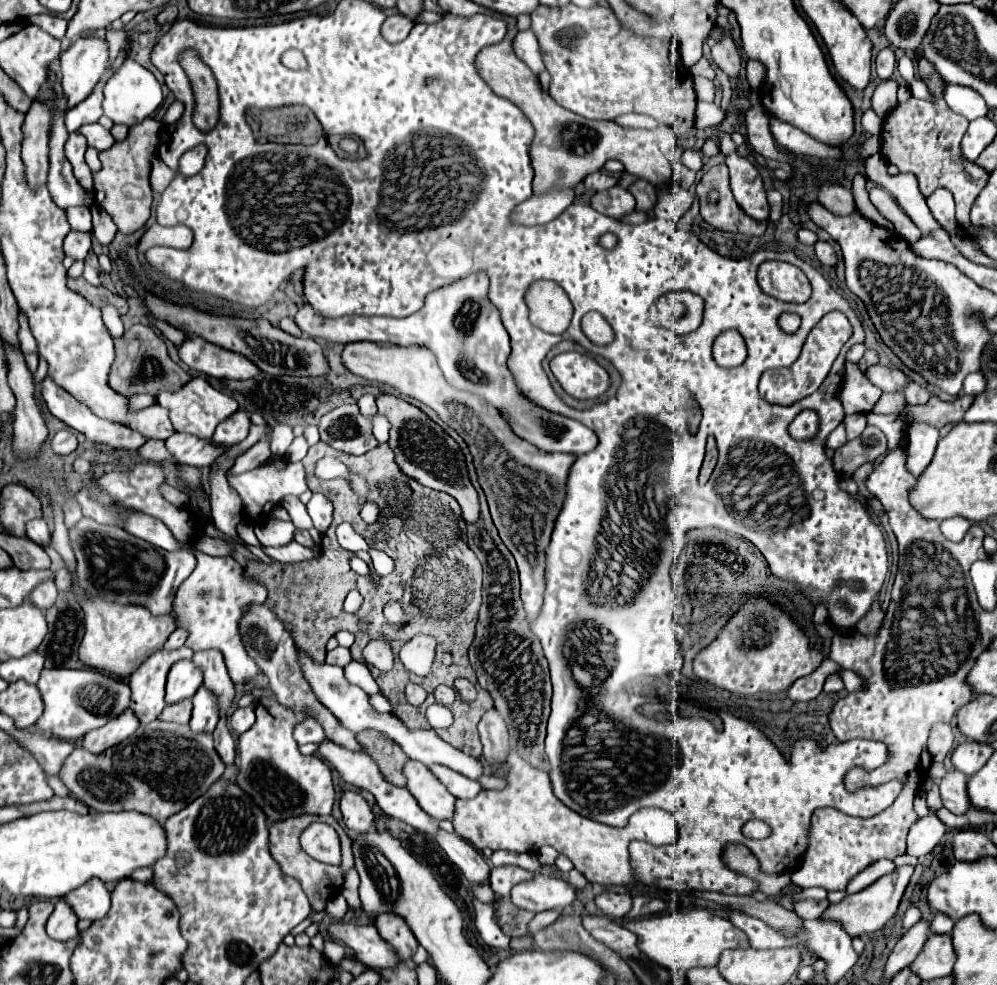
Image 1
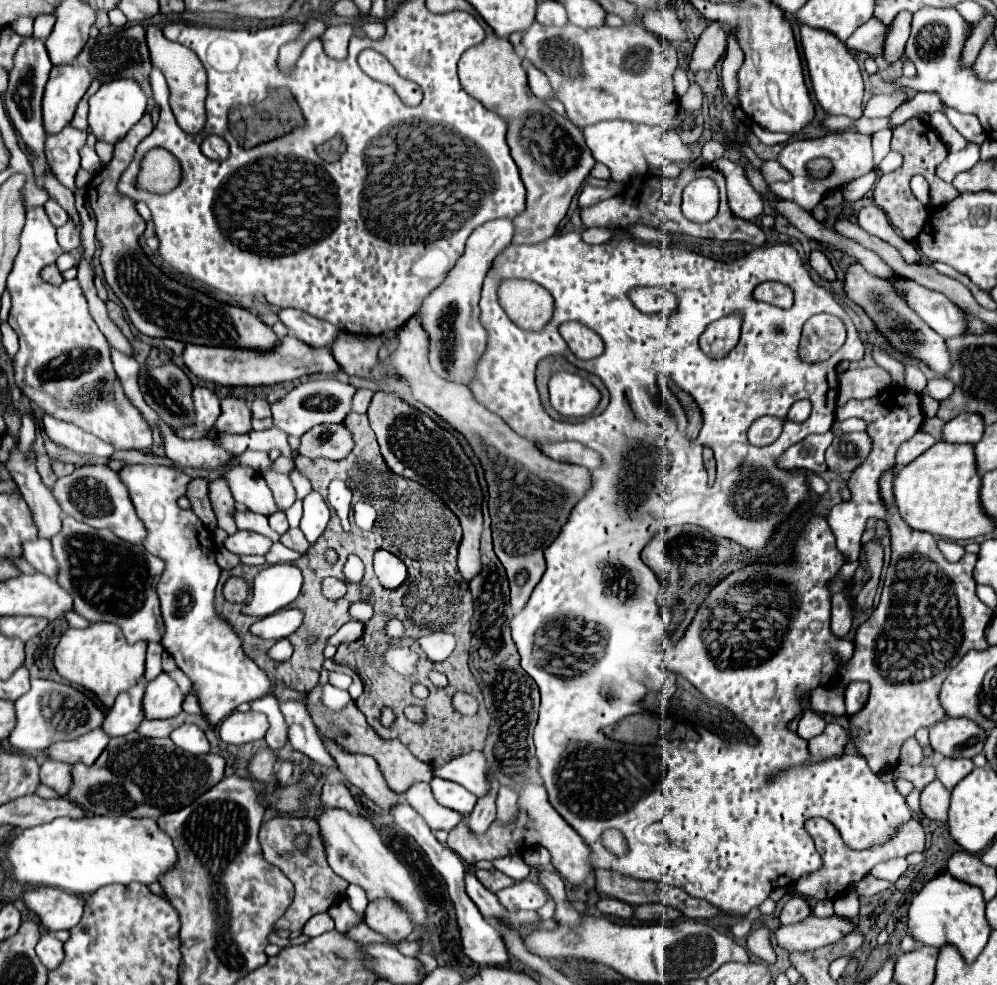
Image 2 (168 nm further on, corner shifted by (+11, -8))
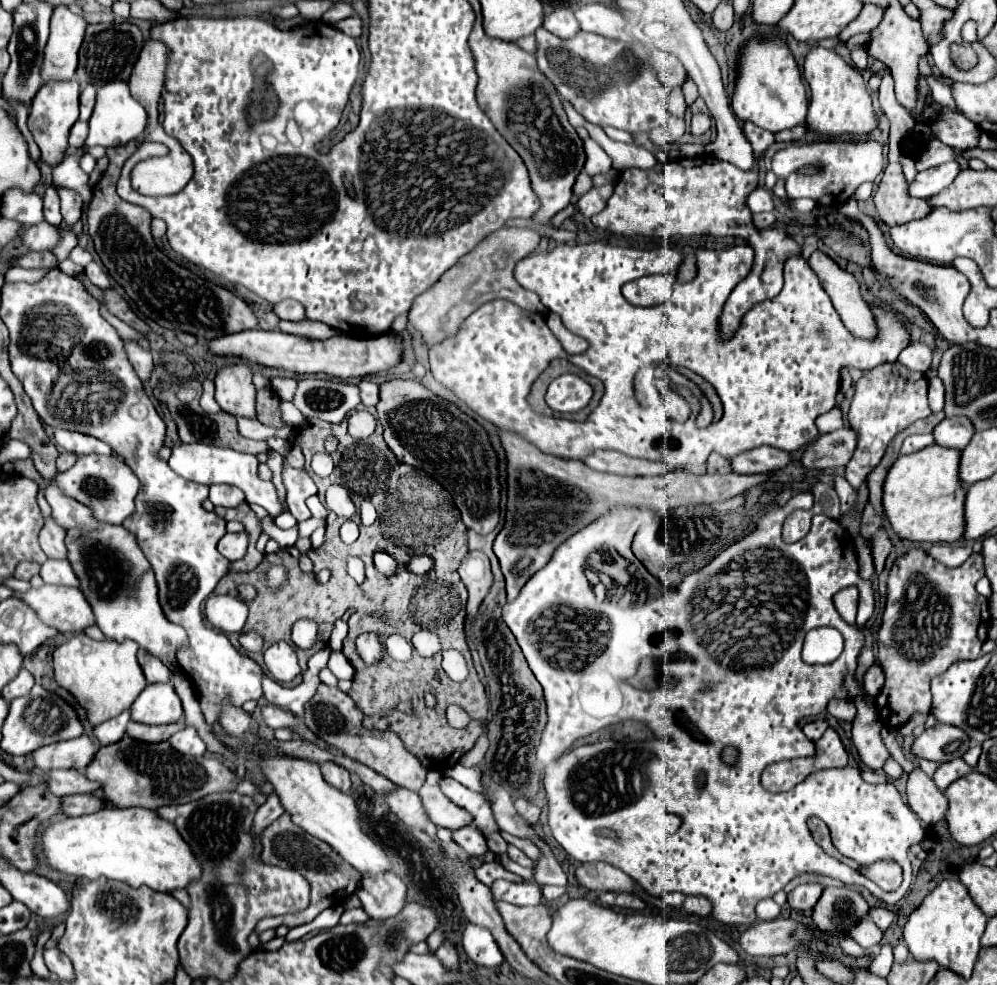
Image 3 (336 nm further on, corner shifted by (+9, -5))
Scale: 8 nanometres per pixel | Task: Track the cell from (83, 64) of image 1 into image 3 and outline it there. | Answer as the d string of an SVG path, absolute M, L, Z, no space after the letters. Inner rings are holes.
M71 79L71 81L47 81L39 89L39 93L35 95L35 101L31 105L27 127L29 127L35 143L41 149L41 159L51 167L55 167L65 157L65 149L69 147L67 145L69 129L73 127L73 123L79 117L79 95L81 95L81 87L75 79Z

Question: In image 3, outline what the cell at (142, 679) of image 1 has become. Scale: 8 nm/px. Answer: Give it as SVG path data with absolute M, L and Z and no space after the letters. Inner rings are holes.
M125 709L125 711L119 713L117 717L99 723L99 725L95 727L95 737L97 737L97 741L99 741L101 745L109 745L109 743L119 741L119 739L125 735L125 731L127 731L127 723L129 723L129 721L131 721L131 711Z

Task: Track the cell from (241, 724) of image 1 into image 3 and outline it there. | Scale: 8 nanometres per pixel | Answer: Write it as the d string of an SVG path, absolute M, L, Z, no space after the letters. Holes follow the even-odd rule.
M265 705L261 709L261 719L267 727L271 729L279 729L279 727L295 727L299 723L297 717L293 717L289 711L279 709L275 705Z

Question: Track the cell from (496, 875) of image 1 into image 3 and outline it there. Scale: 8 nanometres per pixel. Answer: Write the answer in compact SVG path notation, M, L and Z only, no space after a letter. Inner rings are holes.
M491 861L491 863L483 863L481 867L477 867L475 871L475 877L481 881L481 883L485 883L487 887L491 887L493 885L493 881L497 881L497 879L507 879L507 881L521 881L521 877L519 875L515 875L515 873L509 873L507 869L503 869L497 861Z

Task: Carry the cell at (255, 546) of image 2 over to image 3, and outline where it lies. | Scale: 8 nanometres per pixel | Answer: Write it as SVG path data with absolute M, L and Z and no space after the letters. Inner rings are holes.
M241 531L241 533L225 533L221 537L217 549L229 561L237 561L237 559L243 559L247 555L247 545L249 545L249 533L247 531Z

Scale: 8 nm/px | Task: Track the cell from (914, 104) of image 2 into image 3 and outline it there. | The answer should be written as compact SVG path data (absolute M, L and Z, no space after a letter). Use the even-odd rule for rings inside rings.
M941 105L939 117L935 121L935 135L945 145L959 147L959 149L973 149L973 147L977 147L981 131L973 121L965 119L951 107Z

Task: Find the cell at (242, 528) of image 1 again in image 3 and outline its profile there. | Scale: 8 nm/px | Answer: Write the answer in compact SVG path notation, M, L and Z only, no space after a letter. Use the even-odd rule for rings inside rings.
M211 485L209 501L219 507L237 507L245 501L245 495L241 489L231 485Z

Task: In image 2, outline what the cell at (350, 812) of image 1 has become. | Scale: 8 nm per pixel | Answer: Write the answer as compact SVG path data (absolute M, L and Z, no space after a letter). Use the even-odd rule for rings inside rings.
M325 782L323 786L323 794L321 794L321 802L329 808L345 808L349 812L357 812L357 804L349 792L349 788L343 782Z

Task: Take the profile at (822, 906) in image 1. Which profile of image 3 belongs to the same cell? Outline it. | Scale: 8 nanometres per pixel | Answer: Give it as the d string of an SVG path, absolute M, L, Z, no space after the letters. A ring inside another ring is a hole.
M807 883L807 885L799 885L795 887L789 895L787 895L787 903L795 913L805 913L811 911L815 907L815 903L821 897L823 887L819 883Z

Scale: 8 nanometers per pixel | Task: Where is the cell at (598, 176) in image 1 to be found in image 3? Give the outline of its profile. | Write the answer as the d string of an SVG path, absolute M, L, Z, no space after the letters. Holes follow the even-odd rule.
M609 183L609 185L601 185L601 187L593 187L591 191L587 191L587 193L579 199L579 203L577 203L579 211L581 211L585 217L593 217L593 215L597 215L599 211L605 209L607 199L611 197L613 189L615 189L613 183Z

